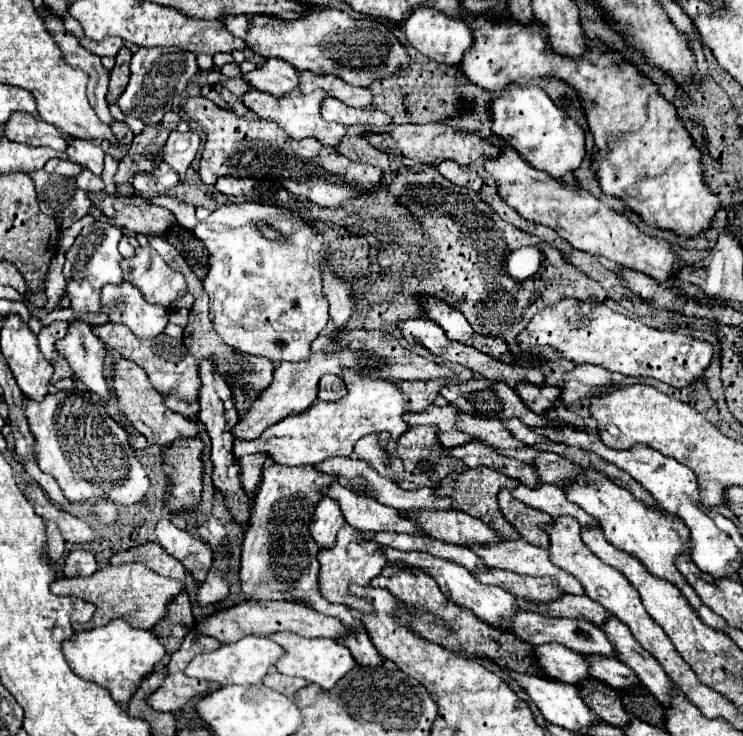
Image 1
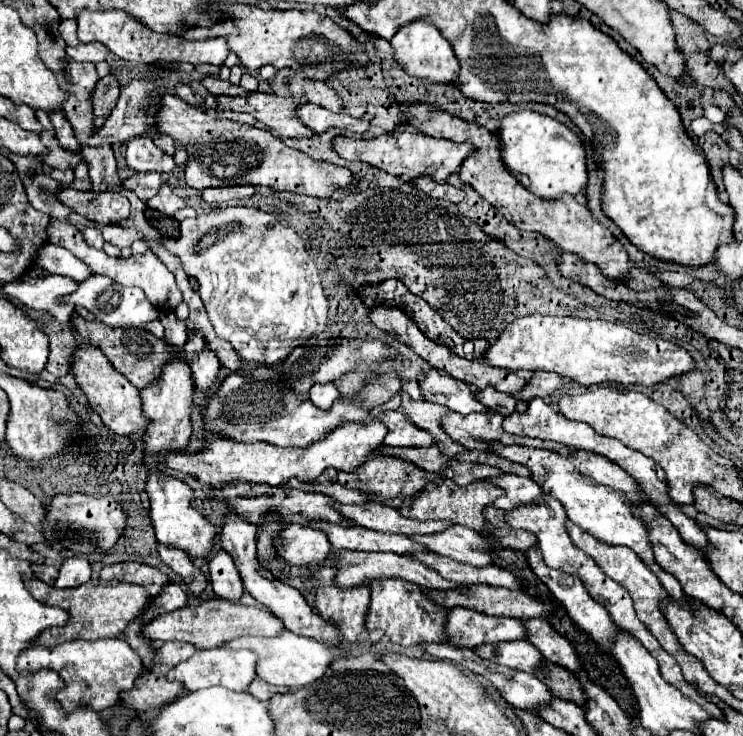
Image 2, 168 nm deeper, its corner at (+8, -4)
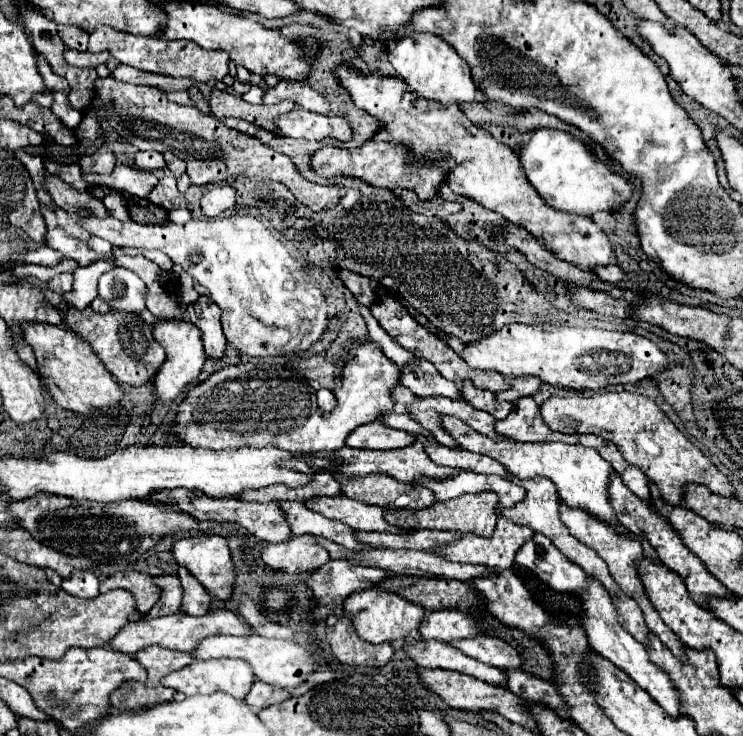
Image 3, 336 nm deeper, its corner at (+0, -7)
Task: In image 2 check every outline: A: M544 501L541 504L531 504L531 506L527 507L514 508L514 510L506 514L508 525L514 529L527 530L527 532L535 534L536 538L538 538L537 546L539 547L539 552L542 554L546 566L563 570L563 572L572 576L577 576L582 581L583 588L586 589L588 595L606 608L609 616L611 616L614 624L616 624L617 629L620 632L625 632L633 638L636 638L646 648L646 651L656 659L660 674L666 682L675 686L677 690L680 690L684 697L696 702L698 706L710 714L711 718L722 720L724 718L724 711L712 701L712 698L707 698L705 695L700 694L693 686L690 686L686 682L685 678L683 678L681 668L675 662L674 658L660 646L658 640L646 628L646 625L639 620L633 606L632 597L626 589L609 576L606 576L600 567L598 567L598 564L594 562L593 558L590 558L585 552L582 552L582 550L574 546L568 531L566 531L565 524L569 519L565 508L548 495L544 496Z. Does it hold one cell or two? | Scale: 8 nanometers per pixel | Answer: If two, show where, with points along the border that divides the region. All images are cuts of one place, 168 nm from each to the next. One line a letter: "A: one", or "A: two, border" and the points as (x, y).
A: one

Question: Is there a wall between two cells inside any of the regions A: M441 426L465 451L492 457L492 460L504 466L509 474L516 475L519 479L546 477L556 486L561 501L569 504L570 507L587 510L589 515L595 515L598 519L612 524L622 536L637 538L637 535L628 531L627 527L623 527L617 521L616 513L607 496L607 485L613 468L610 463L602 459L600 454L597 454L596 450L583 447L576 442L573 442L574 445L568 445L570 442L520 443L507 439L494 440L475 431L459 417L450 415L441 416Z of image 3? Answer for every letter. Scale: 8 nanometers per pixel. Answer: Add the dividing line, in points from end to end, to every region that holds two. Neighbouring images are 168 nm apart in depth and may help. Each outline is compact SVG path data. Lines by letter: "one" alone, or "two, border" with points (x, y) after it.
A: one

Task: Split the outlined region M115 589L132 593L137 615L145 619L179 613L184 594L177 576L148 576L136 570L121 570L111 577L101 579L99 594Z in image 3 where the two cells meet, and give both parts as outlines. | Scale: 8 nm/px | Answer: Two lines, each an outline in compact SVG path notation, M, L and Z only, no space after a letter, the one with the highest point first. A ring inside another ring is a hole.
M121 570L115 575L102 578L99 584L99 594L115 589L126 590L132 593L138 617L150 612L150 609L160 599L160 588L153 582L153 576L139 573L136 570Z
M159 575L153 576L153 582L156 587L160 588L160 599L150 609L150 612L142 617L152 619L179 613L184 594L180 578L174 575Z

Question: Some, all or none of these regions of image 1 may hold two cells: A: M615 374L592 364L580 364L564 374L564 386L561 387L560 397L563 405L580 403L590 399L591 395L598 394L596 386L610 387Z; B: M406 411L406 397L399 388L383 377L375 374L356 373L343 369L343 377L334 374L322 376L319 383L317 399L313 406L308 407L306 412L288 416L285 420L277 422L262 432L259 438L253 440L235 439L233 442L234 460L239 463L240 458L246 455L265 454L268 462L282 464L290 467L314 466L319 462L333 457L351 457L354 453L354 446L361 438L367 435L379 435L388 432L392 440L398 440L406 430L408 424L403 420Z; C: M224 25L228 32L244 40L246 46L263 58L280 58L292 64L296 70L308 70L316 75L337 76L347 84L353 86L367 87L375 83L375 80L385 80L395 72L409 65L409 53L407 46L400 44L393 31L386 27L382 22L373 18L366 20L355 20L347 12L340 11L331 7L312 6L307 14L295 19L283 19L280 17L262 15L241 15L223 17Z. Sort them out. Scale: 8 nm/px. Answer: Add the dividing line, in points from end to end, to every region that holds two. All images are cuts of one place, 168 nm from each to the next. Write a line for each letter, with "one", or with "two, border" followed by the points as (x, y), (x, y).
A: one
B: two, border (343, 377), (346, 392), (339, 400), (316, 400)
C: one

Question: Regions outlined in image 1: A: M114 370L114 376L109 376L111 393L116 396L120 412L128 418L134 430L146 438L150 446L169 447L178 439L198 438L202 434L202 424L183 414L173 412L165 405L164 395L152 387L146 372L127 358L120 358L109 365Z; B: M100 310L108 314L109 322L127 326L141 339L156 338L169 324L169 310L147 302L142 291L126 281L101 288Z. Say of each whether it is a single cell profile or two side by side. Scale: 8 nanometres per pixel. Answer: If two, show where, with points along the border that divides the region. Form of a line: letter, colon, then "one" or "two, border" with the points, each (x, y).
A: one
B: one

